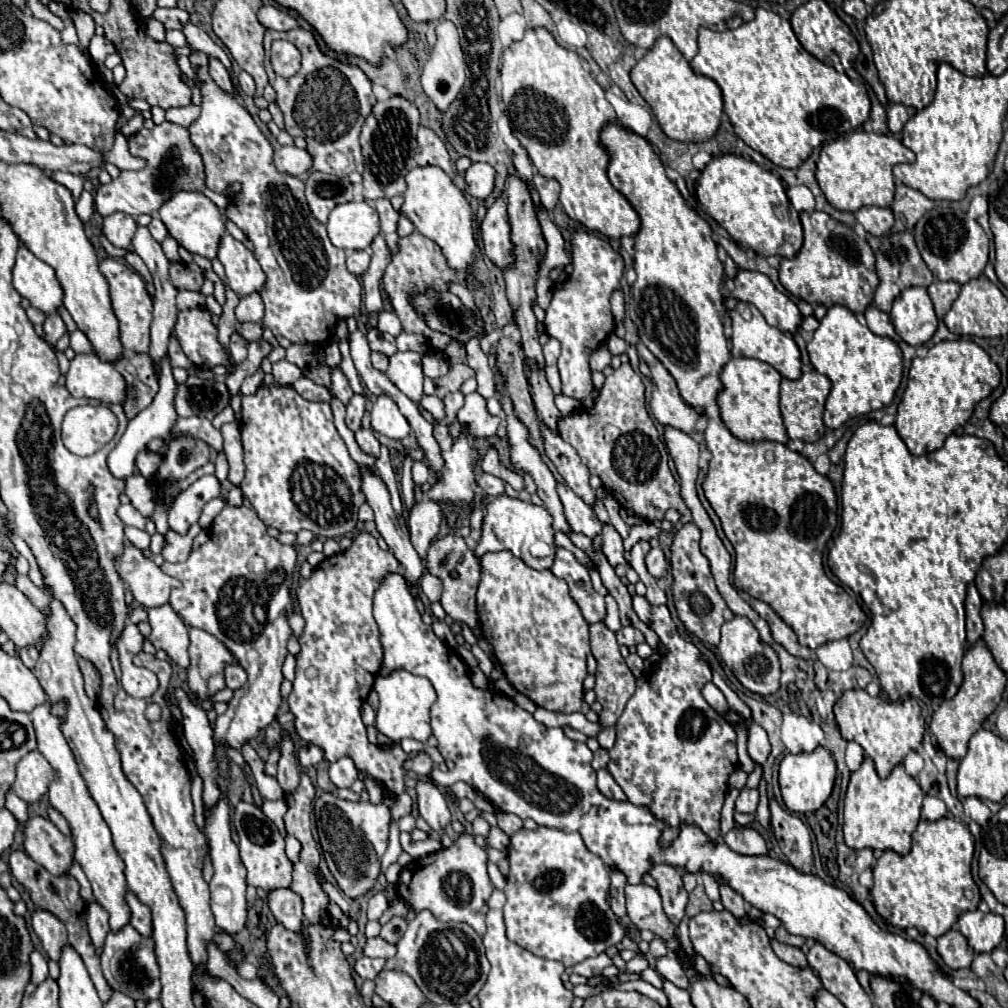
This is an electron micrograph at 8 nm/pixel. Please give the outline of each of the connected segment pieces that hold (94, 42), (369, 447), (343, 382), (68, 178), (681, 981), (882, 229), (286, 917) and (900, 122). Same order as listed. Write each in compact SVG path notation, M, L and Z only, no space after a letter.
M95 35L95 37L91 39L91 43L89 43L89 55L91 55L93 63L95 63L95 65L103 65L103 61L105 61L105 57L107 57L109 53L115 53L113 43L107 41L104 35Z
M361 427L359 431L355 431L355 439L357 439L359 447L361 447L365 453L369 453L369 455L379 455L379 447L381 447L381 443L379 443L377 437L373 435L373 429L365 429L365 427Z
M339 365L331 367L331 389L333 389L335 397L341 399L343 403L347 403L351 399L351 395L353 395L353 389L349 387L349 381L343 375L343 371L341 371Z
M53 171L49 177L55 179L57 183L61 183L61 185L65 185L65 187L71 191L73 199L79 199L79 195L81 195L81 191L83 191L83 177L81 177L81 175L71 175L71 173L63 173L63 171Z
M665 955L661 959L657 959L657 971L661 973L663 979L675 983L677 987L683 987L683 989L689 989L689 979L681 967L681 963L677 961L675 955Z
M861 207L855 211L857 223L865 227L867 233L881 237L893 227L893 211L889 207Z
M291 889L271 891L267 895L267 905L275 919L283 923L291 931L303 929L303 913L301 913L301 899Z
M895 103L889 105L887 107L887 127L889 127L889 131L893 135L899 135L909 117L911 117L911 113L905 105L895 105Z

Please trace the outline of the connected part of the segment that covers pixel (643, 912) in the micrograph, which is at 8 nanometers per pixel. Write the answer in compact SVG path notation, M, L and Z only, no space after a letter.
M645 883L627 885L625 899L627 899L627 915L637 929L649 929L655 935L663 937L671 951L679 947L679 937L675 933L675 927L669 923L669 919L661 909L661 897L655 887L649 887Z

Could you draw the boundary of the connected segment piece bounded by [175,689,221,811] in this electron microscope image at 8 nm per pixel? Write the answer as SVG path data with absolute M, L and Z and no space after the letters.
M183 689L175 691L177 705L183 711L183 731L189 747L193 749L197 773L203 779L203 805L205 811L211 811L221 797L219 791L219 763L215 757L213 729L207 721L205 711L195 705Z

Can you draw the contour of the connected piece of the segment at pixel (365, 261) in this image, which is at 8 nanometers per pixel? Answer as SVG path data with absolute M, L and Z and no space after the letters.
M353 251L347 257L347 269L353 275L363 275L367 267L369 267L369 253L367 251Z

